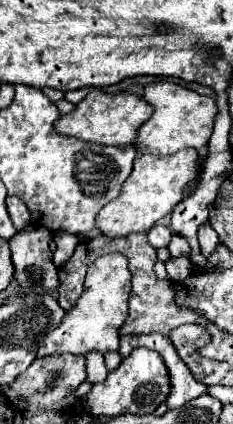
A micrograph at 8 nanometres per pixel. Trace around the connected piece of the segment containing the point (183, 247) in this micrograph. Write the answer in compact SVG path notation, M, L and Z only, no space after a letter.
M180 234L172 236L172 242L168 244L168 250L170 250L172 256L188 256L190 254L190 246Z

